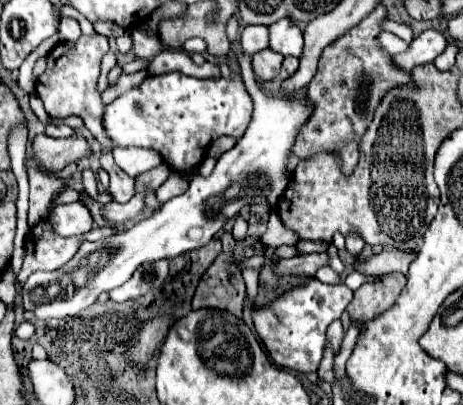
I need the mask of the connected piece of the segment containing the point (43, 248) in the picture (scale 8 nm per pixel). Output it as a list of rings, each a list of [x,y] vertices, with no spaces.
[[[47,221],[37,223],[27,233],[25,261],[19,271],[19,283],[23,283],[33,271],[61,269],[79,249],[79,239],[67,239],[53,233]]]

